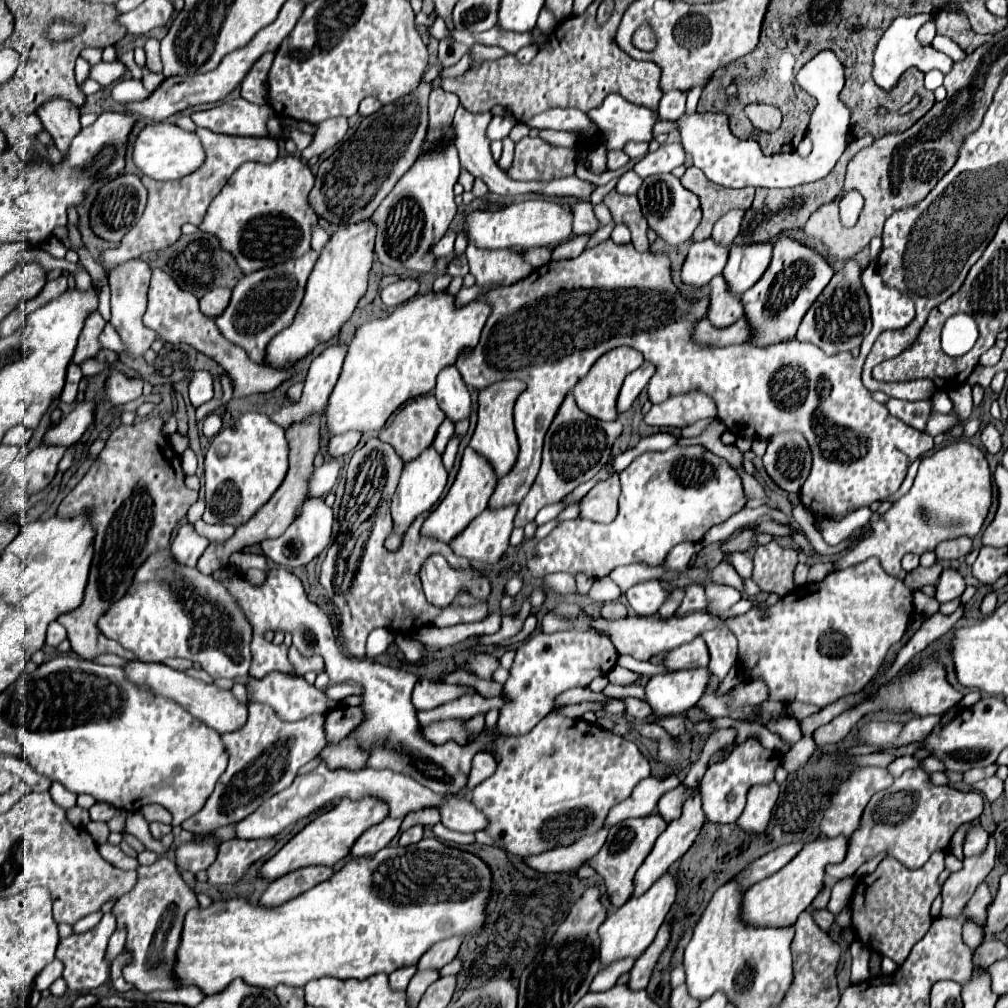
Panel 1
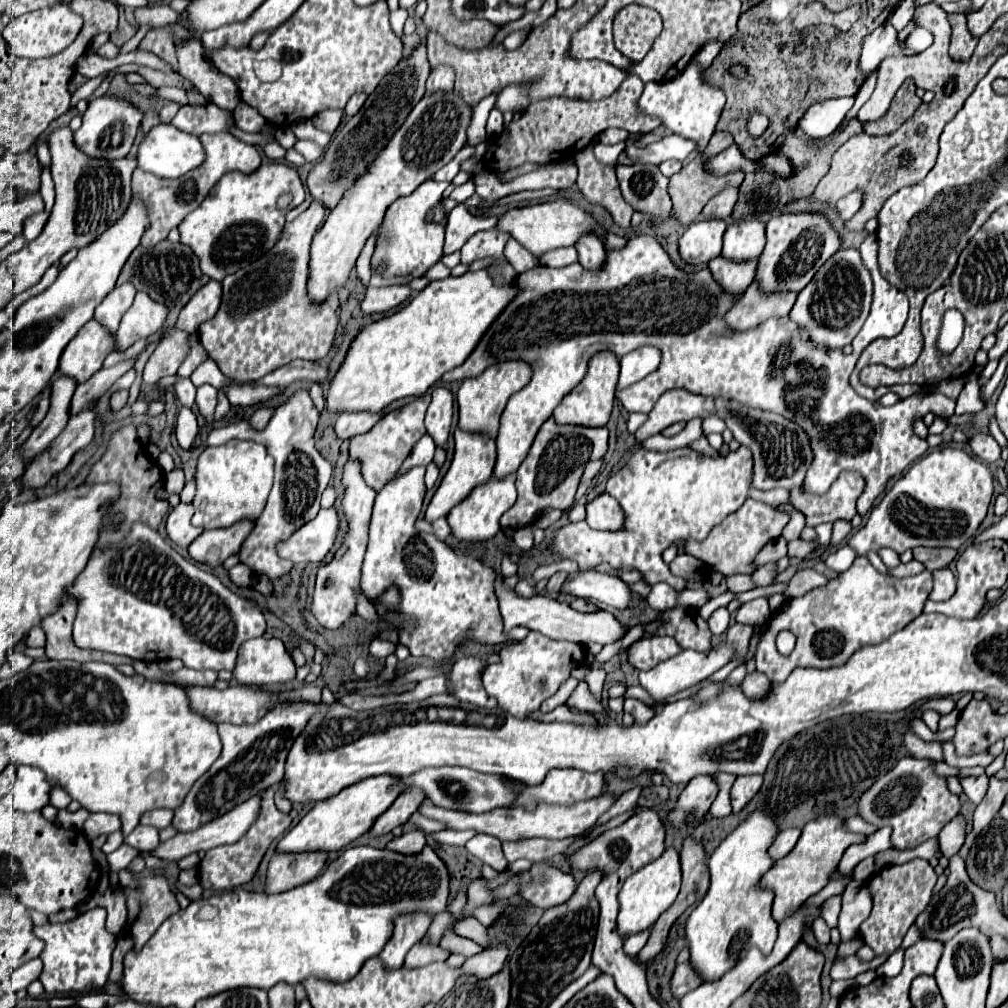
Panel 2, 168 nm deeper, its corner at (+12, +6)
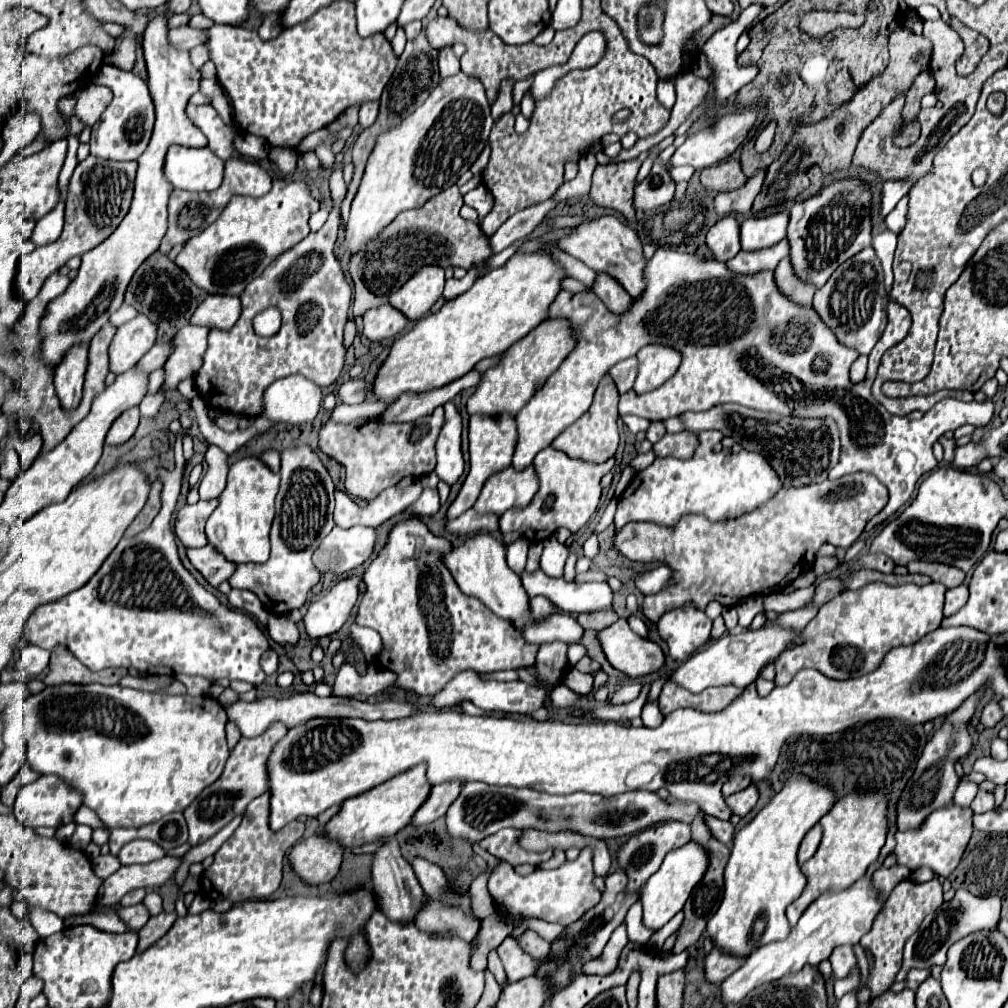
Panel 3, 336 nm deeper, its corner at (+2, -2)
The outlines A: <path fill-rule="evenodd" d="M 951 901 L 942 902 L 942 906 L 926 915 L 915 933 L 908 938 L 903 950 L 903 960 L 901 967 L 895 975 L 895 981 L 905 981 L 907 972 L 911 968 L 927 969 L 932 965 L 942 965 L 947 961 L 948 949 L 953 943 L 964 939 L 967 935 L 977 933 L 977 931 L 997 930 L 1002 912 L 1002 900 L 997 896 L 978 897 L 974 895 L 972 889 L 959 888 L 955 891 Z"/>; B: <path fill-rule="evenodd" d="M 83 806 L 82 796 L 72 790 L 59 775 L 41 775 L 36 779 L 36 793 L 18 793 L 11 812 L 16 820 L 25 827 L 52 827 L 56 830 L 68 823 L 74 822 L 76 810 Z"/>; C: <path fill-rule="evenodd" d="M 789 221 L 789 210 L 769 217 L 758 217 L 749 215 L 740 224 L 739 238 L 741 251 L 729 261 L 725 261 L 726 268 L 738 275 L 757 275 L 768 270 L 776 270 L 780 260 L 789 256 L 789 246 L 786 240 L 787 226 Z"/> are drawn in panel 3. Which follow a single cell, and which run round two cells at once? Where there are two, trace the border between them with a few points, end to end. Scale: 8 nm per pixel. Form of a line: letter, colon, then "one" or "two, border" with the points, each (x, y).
A: one
B: one
C: two, border (785, 238), (760, 250), (741, 250)

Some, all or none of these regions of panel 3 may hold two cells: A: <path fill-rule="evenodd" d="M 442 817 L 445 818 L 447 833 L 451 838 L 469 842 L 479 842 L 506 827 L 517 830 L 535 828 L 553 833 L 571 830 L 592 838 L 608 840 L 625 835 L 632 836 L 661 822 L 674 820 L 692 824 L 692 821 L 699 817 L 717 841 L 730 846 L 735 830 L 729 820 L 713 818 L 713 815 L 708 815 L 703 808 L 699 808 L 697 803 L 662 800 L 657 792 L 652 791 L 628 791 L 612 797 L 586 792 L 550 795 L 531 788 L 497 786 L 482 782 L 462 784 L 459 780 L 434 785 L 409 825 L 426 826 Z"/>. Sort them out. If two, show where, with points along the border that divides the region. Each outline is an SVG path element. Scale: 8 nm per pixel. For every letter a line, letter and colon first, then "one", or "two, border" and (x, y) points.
A: two, border (463, 784), (454, 800), (447, 807), (444, 814), (445, 817)

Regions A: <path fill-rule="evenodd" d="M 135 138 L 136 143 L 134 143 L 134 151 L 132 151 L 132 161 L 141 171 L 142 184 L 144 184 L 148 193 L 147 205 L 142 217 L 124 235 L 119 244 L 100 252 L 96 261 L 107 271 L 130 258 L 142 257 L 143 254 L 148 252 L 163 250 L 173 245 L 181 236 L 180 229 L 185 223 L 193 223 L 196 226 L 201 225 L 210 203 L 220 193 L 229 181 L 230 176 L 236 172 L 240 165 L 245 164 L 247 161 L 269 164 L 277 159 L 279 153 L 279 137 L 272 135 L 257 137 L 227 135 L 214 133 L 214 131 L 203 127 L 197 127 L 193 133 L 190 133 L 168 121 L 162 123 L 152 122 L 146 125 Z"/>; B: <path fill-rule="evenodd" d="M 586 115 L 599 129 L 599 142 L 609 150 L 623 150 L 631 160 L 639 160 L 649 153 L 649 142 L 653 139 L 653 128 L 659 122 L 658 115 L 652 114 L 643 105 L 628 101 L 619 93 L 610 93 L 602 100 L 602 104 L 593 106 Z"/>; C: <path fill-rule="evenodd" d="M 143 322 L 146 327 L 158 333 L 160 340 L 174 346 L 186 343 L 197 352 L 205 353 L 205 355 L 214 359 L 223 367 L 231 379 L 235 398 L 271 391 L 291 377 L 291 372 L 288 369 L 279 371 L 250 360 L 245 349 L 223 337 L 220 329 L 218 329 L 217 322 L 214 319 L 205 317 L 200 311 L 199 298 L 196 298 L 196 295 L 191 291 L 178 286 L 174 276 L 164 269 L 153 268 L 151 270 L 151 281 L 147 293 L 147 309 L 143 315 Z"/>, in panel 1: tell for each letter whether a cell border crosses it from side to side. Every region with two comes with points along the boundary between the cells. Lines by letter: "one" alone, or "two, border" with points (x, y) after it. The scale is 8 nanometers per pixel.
A: two, border (194, 132), (204, 154), (203, 161), (196, 168), (169, 180), (142, 175)
B: two, border (648, 142), (645, 140), (632, 140), (623, 149)
C: one

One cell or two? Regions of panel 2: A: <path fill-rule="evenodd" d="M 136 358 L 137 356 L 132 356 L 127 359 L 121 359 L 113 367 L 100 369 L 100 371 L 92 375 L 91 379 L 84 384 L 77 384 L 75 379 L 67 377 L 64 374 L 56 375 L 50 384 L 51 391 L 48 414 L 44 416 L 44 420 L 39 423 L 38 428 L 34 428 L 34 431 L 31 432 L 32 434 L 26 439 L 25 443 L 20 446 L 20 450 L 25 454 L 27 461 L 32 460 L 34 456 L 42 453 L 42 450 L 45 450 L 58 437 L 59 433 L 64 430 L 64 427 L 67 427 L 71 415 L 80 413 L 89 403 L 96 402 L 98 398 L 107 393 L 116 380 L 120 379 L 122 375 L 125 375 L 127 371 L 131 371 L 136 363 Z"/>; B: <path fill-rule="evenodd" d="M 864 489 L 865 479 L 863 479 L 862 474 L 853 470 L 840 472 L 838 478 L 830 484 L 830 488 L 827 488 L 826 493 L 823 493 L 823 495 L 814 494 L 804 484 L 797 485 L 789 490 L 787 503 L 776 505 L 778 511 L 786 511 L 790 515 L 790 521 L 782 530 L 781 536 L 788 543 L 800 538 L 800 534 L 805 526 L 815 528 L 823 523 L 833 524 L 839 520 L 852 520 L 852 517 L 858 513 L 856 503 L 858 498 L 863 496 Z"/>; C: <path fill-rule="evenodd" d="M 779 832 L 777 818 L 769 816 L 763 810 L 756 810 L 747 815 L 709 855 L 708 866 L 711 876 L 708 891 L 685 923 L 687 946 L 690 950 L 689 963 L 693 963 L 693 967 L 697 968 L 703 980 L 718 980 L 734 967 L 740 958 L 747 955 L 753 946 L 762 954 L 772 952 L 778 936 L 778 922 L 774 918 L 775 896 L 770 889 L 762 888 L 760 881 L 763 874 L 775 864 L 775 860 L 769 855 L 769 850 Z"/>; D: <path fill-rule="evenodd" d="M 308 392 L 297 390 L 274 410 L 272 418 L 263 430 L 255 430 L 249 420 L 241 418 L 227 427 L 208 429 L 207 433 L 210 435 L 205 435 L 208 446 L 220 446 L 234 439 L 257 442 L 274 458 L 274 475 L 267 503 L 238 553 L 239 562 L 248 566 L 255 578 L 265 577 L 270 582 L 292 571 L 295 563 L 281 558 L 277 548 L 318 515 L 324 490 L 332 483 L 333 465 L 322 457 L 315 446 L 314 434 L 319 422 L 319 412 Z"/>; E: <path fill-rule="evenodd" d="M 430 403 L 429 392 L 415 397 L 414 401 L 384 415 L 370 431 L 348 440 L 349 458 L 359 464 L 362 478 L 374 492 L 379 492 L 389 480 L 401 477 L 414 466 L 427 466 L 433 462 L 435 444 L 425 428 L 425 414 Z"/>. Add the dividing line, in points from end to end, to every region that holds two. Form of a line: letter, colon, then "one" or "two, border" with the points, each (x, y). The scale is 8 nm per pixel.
A: two, border (77, 384), (70, 400), (69, 408), (71, 414)
B: two, border (787, 503), (791, 504), (805, 518), (804, 523), (806, 525)
C: one
D: one
E: two, border (426, 434), (413, 445), (393, 475), (393, 478)

